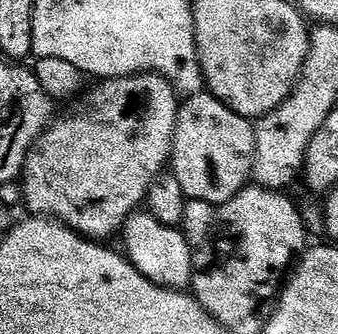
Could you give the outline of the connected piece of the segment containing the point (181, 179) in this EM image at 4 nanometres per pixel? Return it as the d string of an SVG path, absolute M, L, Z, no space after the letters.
M197 92L192 98L182 99L175 125L175 139L171 145L169 170L177 176L177 184L181 184L181 192L187 199L205 200L214 204L216 208L222 206L241 193L244 186L252 181L251 163L254 161L255 127L252 119L243 118L233 112L209 92Z

